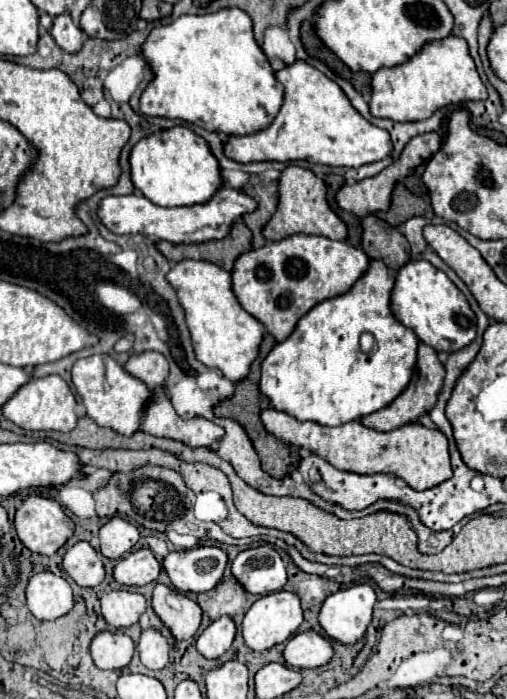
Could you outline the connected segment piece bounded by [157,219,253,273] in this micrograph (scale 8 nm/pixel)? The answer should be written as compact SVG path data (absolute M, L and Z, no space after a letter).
M237 219L231 235L227 235L221 241L209 241L209 243L201 243L201 245L175 245L175 243L167 243L167 241L159 241L157 249L163 251L165 255L169 255L171 263L179 263L183 259L209 261L231 273L237 257L251 251L251 239L253 239L253 235L247 229L247 225L243 225L243 219Z

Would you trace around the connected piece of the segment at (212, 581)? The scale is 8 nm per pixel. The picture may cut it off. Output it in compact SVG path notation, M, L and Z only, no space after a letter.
M201 545L189 551L171 551L161 565L177 591L203 593L213 589L223 577L227 553L213 545Z

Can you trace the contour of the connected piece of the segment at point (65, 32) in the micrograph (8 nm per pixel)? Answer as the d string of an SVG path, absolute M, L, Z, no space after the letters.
M59 15L53 19L51 37L67 53L79 53L79 49L83 47L83 41L85 41L83 31L79 29L77 23L73 23L73 19L69 15Z

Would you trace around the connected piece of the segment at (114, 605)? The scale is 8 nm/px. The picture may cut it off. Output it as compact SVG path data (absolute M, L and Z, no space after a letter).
M119 589L101 597L101 615L115 629L135 625L145 609L147 609L145 597L135 591Z

